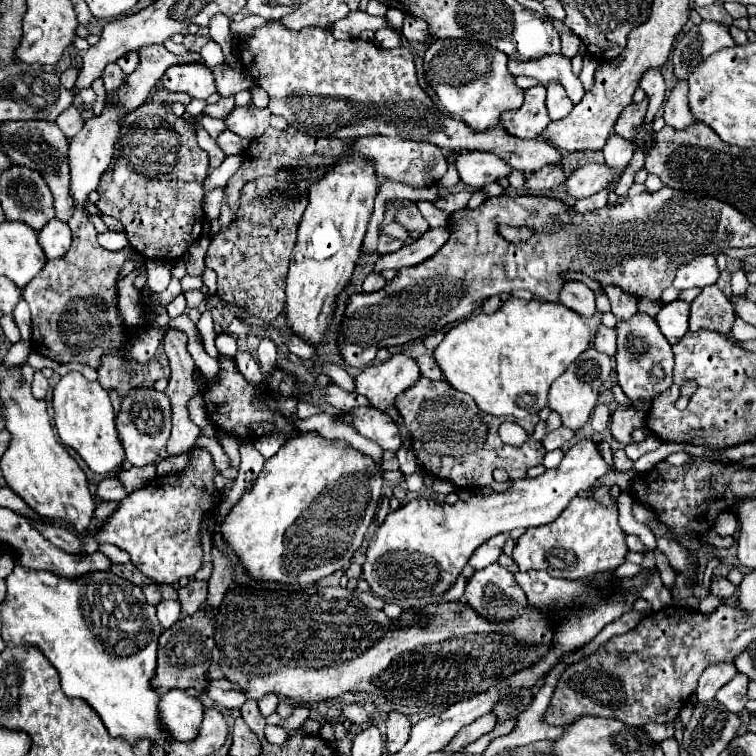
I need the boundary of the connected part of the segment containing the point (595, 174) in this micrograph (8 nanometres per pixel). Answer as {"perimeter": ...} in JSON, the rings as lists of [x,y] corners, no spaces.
{"perimeter":[[[591,163],[591,165],[583,165],[577,171],[571,173],[571,177],[567,179],[565,187],[567,187],[567,195],[575,201],[589,197],[597,191],[601,191],[603,187],[607,187],[607,183],[615,177],[617,173],[611,171],[607,165],[599,165],[599,163]]]}

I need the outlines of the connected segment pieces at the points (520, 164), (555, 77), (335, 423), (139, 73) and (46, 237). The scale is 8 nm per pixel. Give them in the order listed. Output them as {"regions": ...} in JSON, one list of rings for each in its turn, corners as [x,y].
{"regions":[[[[269,21],[269,25],[253,29],[251,35],[241,41],[239,61],[251,73],[251,79],[263,91],[267,91],[271,113],[281,115],[289,121],[293,129],[299,129],[307,135],[329,137],[331,133],[331,137],[339,139],[389,135],[411,141],[431,141],[445,149],[453,147],[461,151],[489,151],[505,161],[511,161],[511,167],[523,173],[535,173],[545,165],[563,165],[561,151],[547,145],[543,139],[517,139],[511,137],[505,129],[491,129],[491,133],[471,133],[471,129],[467,129],[467,125],[463,125],[461,121],[439,113],[427,93],[417,83],[413,55],[407,47],[383,49],[373,41],[335,39],[329,29],[303,27],[299,31],[293,31],[279,21]]],[[[545,55],[541,59],[531,59],[531,61],[509,59],[509,71],[513,75],[533,77],[543,85],[551,81],[561,83],[573,103],[581,101],[581,81],[571,71],[571,61],[565,55]]],[[[329,413],[313,415],[309,419],[297,421],[297,427],[299,427],[299,431],[317,431],[319,435],[323,435],[327,439],[345,439],[351,447],[363,451],[365,455],[371,455],[379,465],[383,465],[385,451],[379,445],[375,445],[375,441],[359,435],[357,429],[353,429],[351,425],[341,423],[341,419],[335,419],[335,415],[329,415]]],[[[151,45],[139,49],[139,65],[137,69],[127,77],[123,89],[119,89],[119,101],[125,107],[125,113],[131,113],[139,105],[145,103],[147,93],[155,85],[157,79],[177,63],[191,63],[191,61],[203,61],[197,53],[189,55],[173,55],[165,49],[165,45]]],[[[51,219],[39,231],[39,245],[43,247],[47,259],[63,257],[71,247],[71,229],[69,229],[69,225],[59,221],[59,219]]]]}

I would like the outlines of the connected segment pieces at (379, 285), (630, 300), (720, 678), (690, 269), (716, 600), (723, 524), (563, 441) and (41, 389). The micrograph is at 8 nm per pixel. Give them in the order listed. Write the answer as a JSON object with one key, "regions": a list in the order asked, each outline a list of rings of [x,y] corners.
{"regions":[[[[371,273],[365,281],[363,281],[363,291],[367,291],[367,293],[371,293],[371,291],[379,291],[379,289],[383,289],[385,287],[385,277],[381,277],[379,273]]],[[[601,285],[607,297],[611,299],[611,311],[615,313],[617,319],[631,317],[637,311],[637,297],[631,295],[629,291],[617,287],[617,285]]],[[[719,663],[719,665],[711,665],[705,669],[705,673],[699,677],[699,687],[695,691],[697,695],[697,703],[707,703],[713,701],[717,691],[731,681],[737,675],[737,669],[733,663]]],[[[699,255],[677,269],[673,287],[677,291],[691,289],[691,287],[703,289],[707,285],[713,285],[717,279],[719,279],[719,269],[715,265],[715,257],[713,255]]],[[[708,595],[705,599],[700,601],[698,610],[705,614],[711,614],[722,602],[722,599],[714,595]]],[[[721,513],[717,523],[713,525],[713,531],[717,531],[721,537],[733,537],[737,529],[737,517],[733,513]]],[[[559,427],[559,429],[551,431],[551,433],[547,433],[547,437],[545,437],[541,443],[543,443],[543,447],[545,447],[547,451],[551,451],[551,449],[565,447],[573,437],[575,437],[575,431],[567,429],[567,427]]],[[[37,371],[35,377],[33,377],[33,383],[31,383],[31,389],[33,389],[33,395],[37,399],[45,399],[45,393],[47,393],[47,379]]]]}

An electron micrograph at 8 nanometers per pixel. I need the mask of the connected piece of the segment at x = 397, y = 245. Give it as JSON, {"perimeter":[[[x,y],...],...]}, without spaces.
{"perimeter":[[[381,235],[381,237],[379,237],[379,247],[377,247],[377,251],[379,251],[379,255],[385,255],[385,253],[399,251],[401,247],[403,247],[403,241],[393,239],[393,237],[389,237],[389,235]]]}

